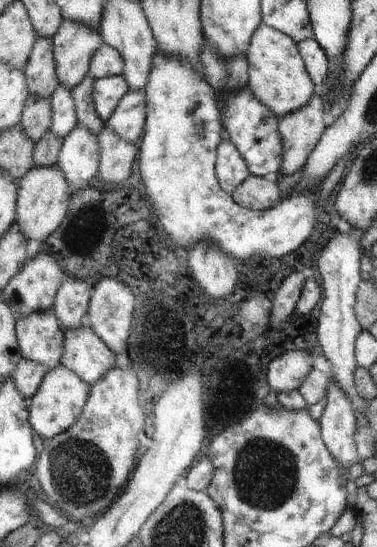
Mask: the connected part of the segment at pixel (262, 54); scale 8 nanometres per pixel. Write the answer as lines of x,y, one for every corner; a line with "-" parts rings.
262,23
254,32
246,55
249,61
249,88
280,118
304,108
319,92
305,66
298,44
283,31

